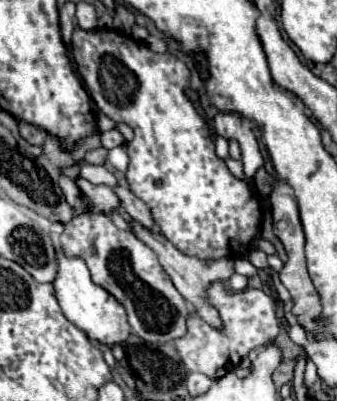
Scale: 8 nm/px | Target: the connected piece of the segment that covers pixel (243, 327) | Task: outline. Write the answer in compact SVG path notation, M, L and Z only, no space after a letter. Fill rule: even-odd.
M215 281L207 287L207 303L219 311L223 327L211 327L205 319L191 311L187 317L187 333L179 339L173 339L173 345L189 371L199 371L209 379L219 379L227 371L235 369L243 355L247 355L251 349L271 343L279 333L275 301L261 289L247 287L243 291L233 291L225 283Z

